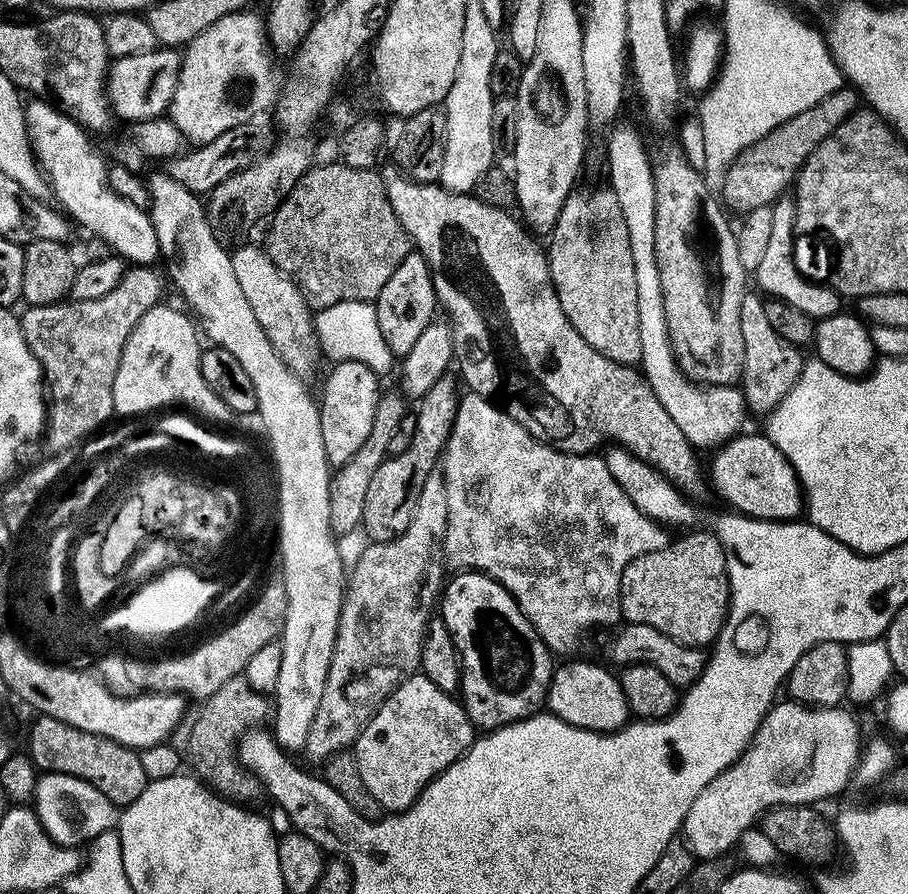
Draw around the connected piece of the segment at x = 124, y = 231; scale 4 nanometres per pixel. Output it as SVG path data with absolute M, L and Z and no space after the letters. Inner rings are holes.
M44 98L29 101L24 109L28 142L50 185L51 195L56 195L55 203L77 225L80 223L92 232L88 234L109 244L113 253L124 257L129 265L155 265L161 253L149 213L120 197L108 184L109 165L96 153L93 137L55 103Z

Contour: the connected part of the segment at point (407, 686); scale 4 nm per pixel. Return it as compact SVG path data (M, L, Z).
M417 674L403 680L360 731L354 745L358 774L381 809L404 812L419 800L430 781L472 747L477 736L463 703L453 693L438 690L430 678Z

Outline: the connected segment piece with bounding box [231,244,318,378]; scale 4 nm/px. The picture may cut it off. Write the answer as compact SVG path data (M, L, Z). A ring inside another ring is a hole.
M248 244L237 252L231 253L234 275L250 302L250 308L258 325L268 335L274 350L279 354L282 362L290 371L296 372L301 378L307 377L312 363L318 357L318 341L316 338L316 325L314 323L314 312L300 287L295 284L289 276L278 270L274 262L268 257L263 247Z

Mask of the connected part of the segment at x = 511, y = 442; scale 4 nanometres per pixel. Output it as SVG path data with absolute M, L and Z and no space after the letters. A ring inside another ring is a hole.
M476 392L461 395L456 421L448 439L448 447L444 449L442 457L442 475L446 482L446 510L448 511L448 525L444 539L445 561L451 567L453 564L453 569L484 572L490 578L497 580L512 595L514 602L518 602L522 614L526 614L534 630L544 639L544 645L553 654L574 651L580 644L580 635L590 631L591 628L606 627L607 629L615 625L621 619L620 576L624 573L625 566L634 562L634 558L647 552L662 550L670 543L667 527L663 523L652 520L630 500L619 479L611 476L609 462L599 460L598 457L599 455L596 454L562 452L558 448L553 448L551 444L535 440L521 424L507 416L503 408Z

